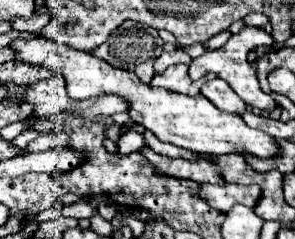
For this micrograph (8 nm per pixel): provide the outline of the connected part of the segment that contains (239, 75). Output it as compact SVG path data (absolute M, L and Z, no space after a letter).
M246 26L242 32L230 36L230 40L228 40L222 48L206 50L202 56L194 58L192 64L190 64L190 68L188 68L188 76L190 76L192 80L198 80L198 78L214 72L218 78L226 80L226 82L234 88L234 92L236 92L246 104L250 104L250 106L254 106L254 108L260 108L260 110L274 110L274 106L276 106L274 98L272 98L270 94L264 94L264 92L262 92L262 88L260 88L260 84L258 84L258 78L256 78L256 72L254 72L254 68L250 68L250 64L248 64L248 52L250 52L250 50L254 50L254 48L258 48L258 46L272 46L272 42L274 42L274 38L272 38L270 34L266 34L262 28L250 28L250 26Z

